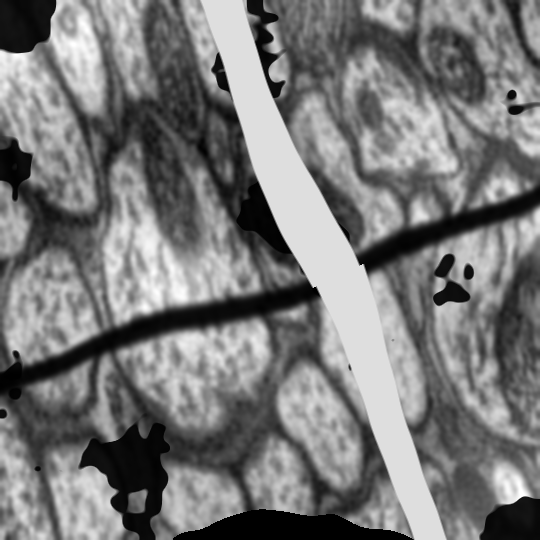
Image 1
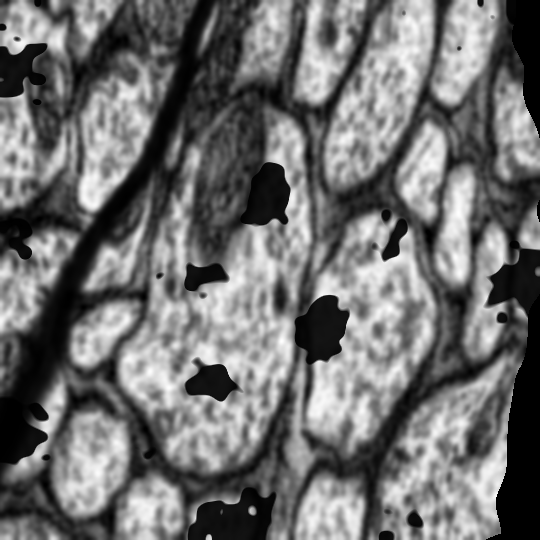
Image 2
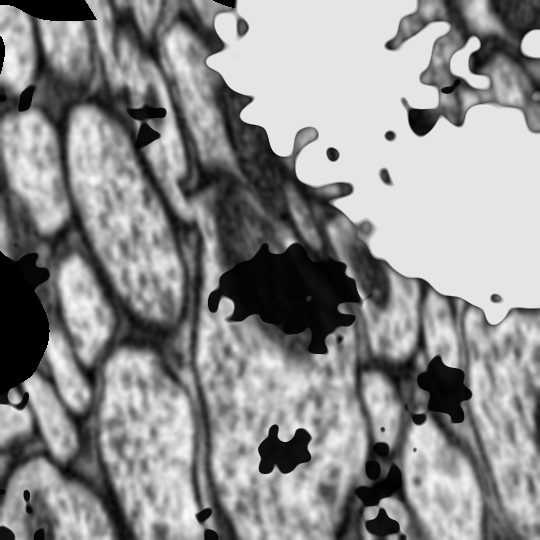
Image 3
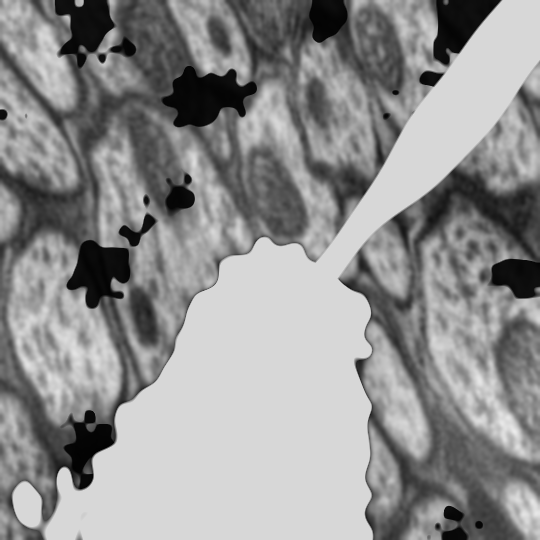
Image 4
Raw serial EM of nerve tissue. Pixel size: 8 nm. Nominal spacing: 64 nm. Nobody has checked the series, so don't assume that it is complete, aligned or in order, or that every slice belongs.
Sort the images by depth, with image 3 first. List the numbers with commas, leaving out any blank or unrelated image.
3, 2, 1, 4

